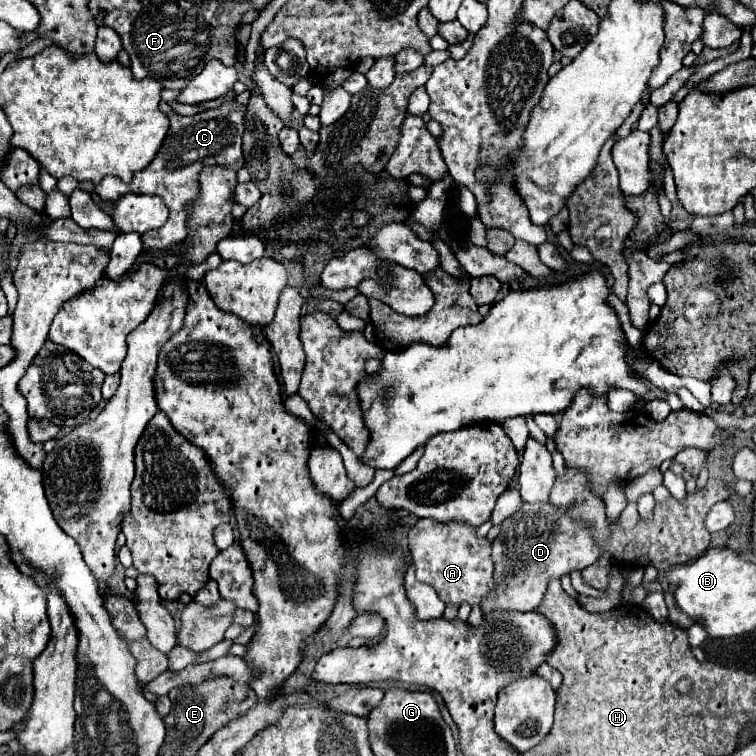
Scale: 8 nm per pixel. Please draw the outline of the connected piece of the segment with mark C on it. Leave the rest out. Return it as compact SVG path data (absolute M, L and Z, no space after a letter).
M233 100L229 104L223 104L221 108L205 110L201 114L195 114L195 116L189 116L189 118L179 116L165 102L159 104L159 110L169 118L169 132L167 132L163 146L159 148L157 156L153 158L153 162L147 168L135 172L129 186L125 182L117 180L115 176L105 176L105 180L101 180L101 184L95 186L95 192L103 200L109 200L109 202L119 200L127 192L157 194L159 198L163 198L167 208L169 208L169 220L163 228L145 232L145 246L165 250L171 244L187 238L187 220L189 220L187 210L199 198L201 166L223 166L223 168L229 168L229 170L235 170L235 172L239 168L243 168L241 138L243 138L245 108L239 102Z

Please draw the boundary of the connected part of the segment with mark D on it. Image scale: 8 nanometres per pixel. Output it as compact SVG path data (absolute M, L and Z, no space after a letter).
M523 504L519 512L503 520L501 532L493 542L495 582L497 592L489 594L483 602L483 614L495 610L531 612L535 610L545 594L551 578L561 578L571 570L583 570L591 566L603 552L585 524L577 524L565 514L557 512L551 504Z

